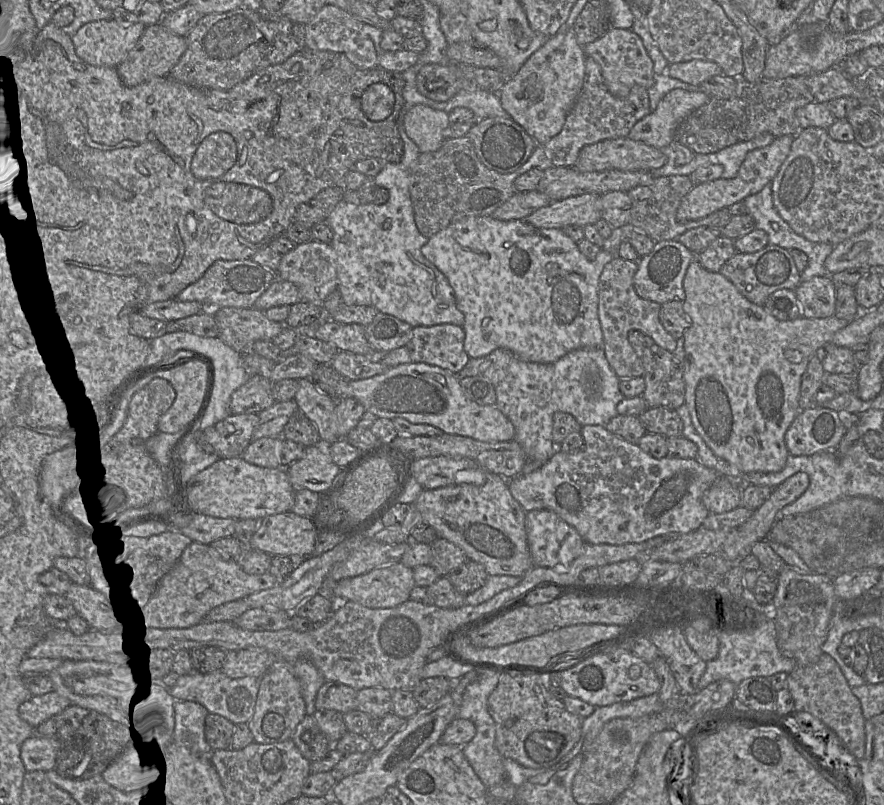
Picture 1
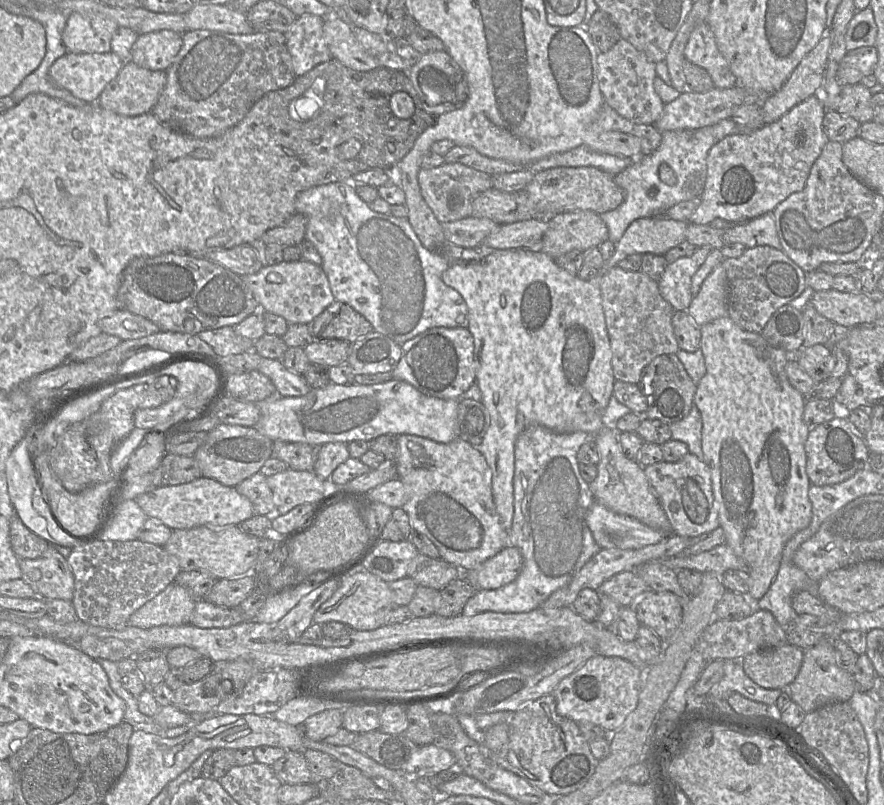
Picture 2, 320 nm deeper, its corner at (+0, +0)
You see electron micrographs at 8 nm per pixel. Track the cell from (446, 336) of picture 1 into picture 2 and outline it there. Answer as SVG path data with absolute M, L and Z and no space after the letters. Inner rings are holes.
M433 327L406 341L393 370L393 379L405 381L421 393L441 399L460 400L476 382L474 339L468 328Z

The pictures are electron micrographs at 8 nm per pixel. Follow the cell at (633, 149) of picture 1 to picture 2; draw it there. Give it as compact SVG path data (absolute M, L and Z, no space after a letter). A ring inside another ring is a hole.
M593 166L556 167L535 172L525 191L538 204L543 218L575 210L601 214L617 208L625 199L625 193L615 183L613 175Z

